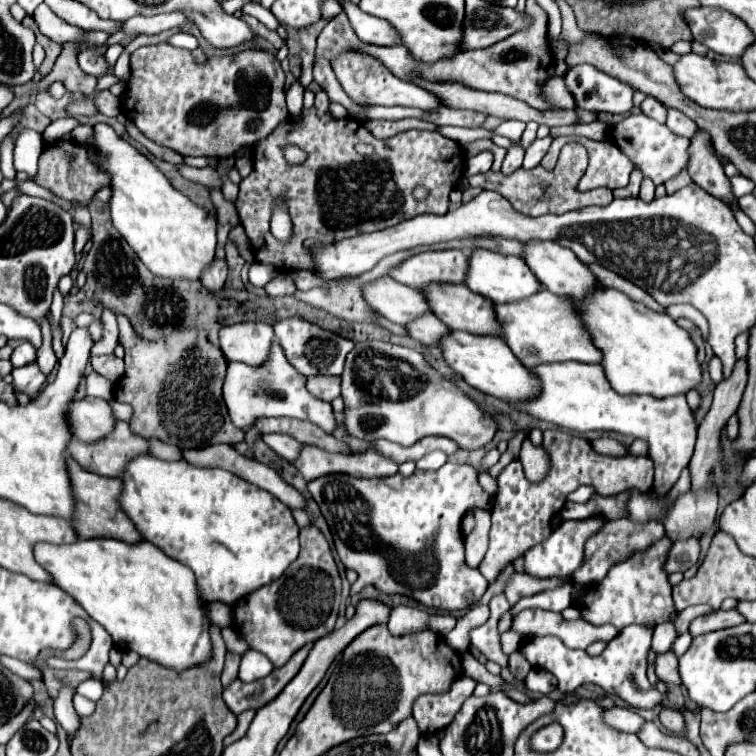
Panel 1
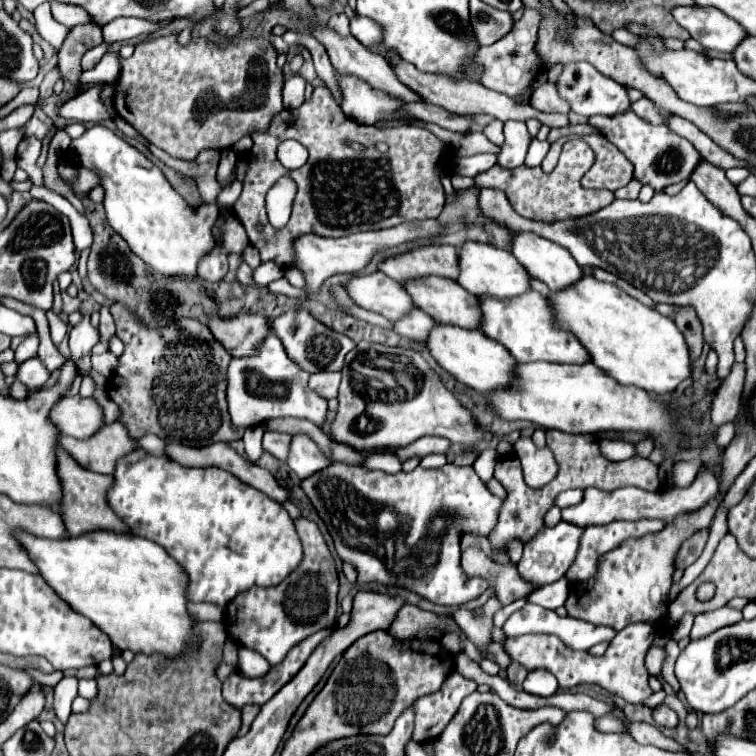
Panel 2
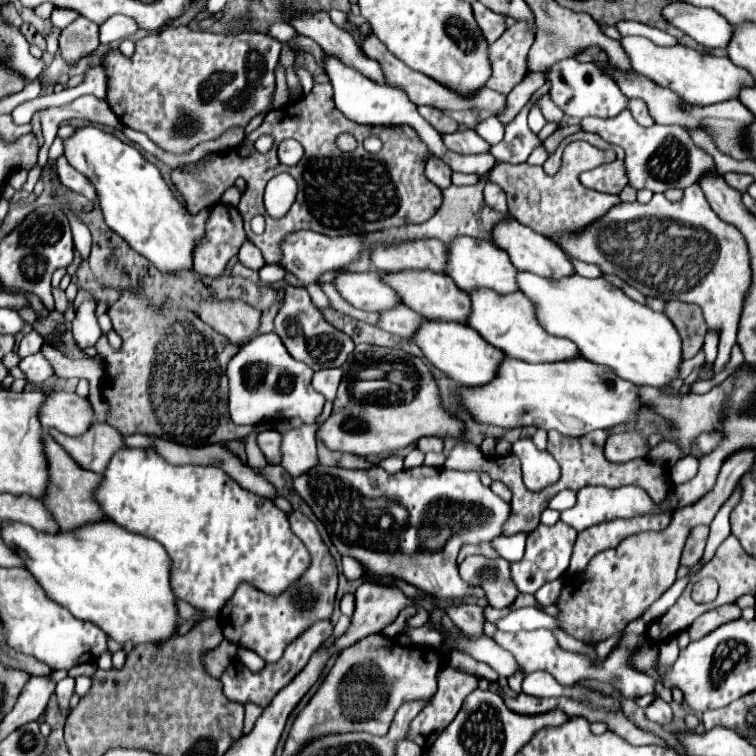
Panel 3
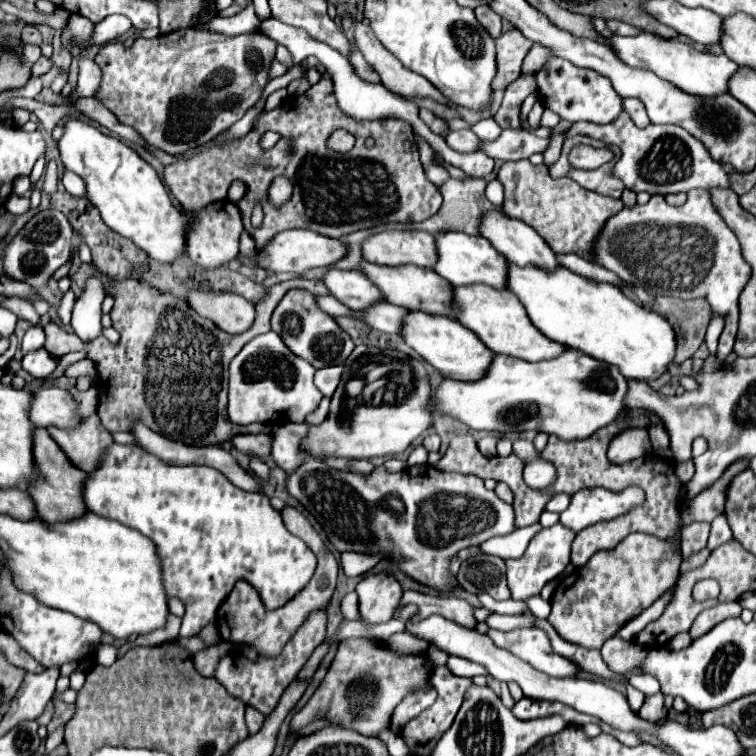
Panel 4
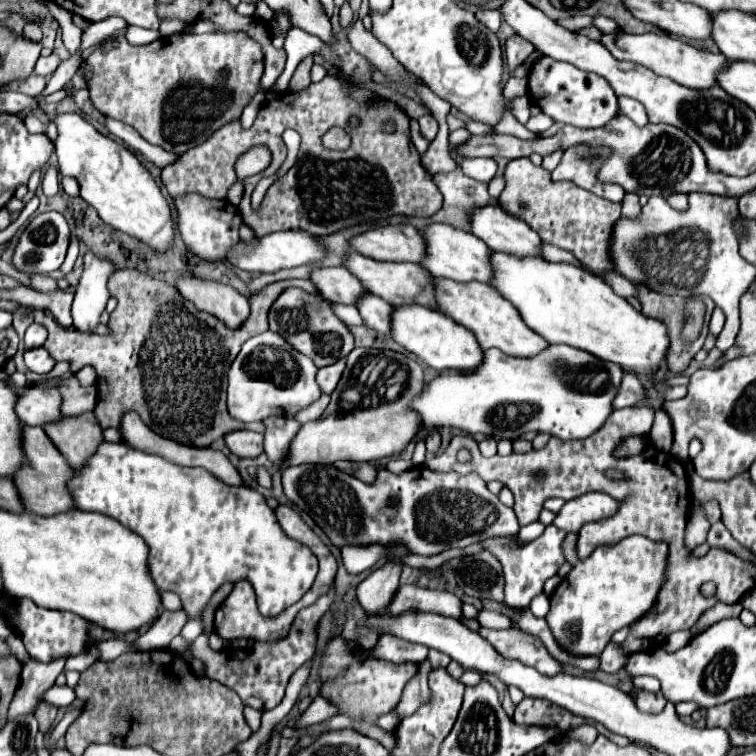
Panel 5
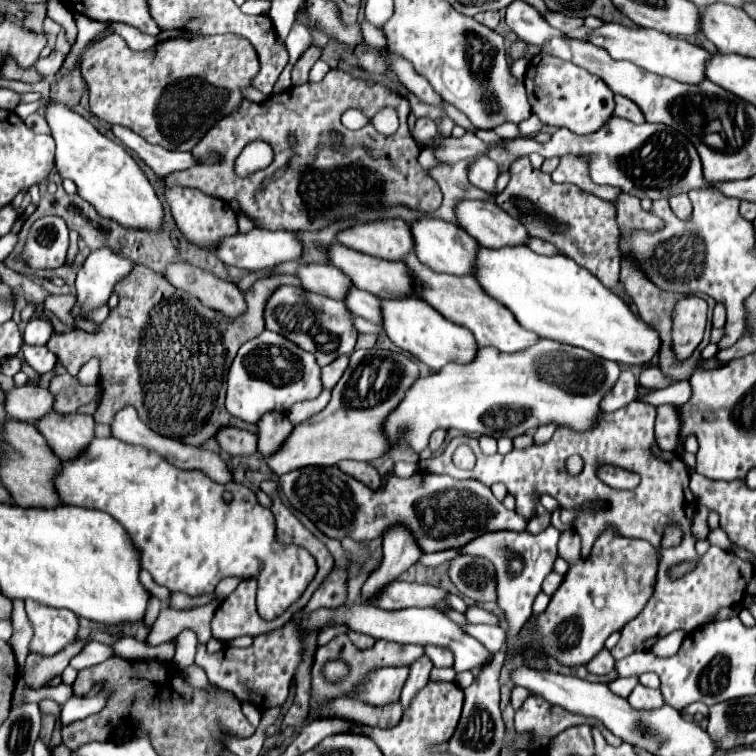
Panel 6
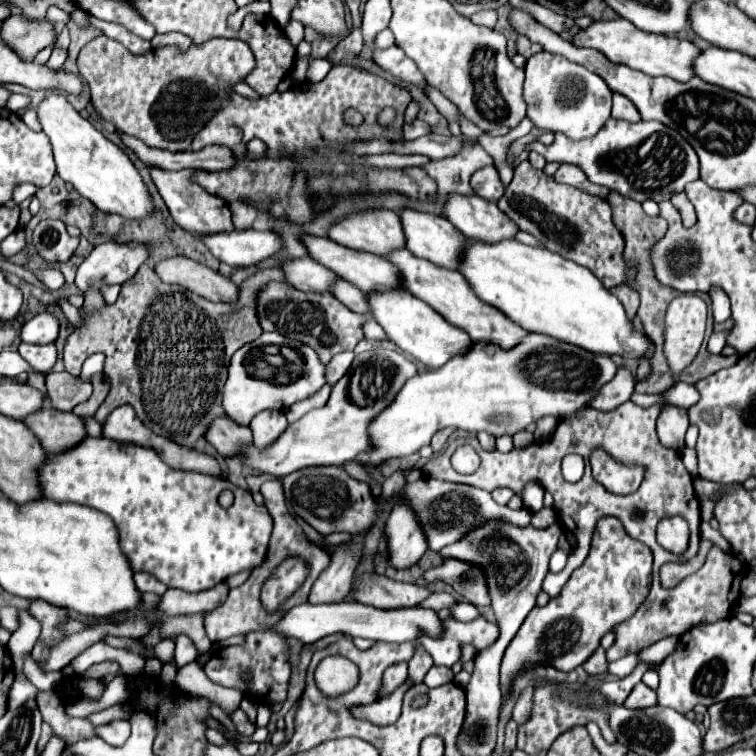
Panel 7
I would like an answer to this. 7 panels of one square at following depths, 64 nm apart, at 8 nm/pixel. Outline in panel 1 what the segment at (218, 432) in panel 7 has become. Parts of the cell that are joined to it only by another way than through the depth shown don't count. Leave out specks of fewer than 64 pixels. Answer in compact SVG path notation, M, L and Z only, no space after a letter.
M264 434L262 440L272 448L280 458L292 462L296 460L296 448L300 448L300 442L288 434Z

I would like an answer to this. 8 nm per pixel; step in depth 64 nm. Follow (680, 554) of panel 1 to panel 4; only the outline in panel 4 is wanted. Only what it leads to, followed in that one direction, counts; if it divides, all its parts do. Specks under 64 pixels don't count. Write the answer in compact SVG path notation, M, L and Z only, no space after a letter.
M708 522L686 524L686 528L682 528L682 542L680 542L682 556L688 558L692 552L702 550L706 546L708 532L710 532L710 524Z

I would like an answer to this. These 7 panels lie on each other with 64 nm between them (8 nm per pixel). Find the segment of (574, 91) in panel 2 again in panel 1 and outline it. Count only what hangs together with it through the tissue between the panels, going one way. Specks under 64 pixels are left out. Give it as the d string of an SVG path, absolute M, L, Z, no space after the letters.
M592 64L568 68L564 74L564 84L580 110L590 110L596 114L626 114L632 108L632 86L600 72Z

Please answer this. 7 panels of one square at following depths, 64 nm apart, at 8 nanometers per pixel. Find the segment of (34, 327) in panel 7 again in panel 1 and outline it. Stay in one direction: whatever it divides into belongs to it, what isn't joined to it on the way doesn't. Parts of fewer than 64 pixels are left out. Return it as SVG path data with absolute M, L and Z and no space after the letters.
M22 342L20 346L14 348L14 354L12 354L10 360L12 360L14 368L24 366L24 364L28 364L28 362L34 362L34 360L36 360L36 348L34 348L30 342Z

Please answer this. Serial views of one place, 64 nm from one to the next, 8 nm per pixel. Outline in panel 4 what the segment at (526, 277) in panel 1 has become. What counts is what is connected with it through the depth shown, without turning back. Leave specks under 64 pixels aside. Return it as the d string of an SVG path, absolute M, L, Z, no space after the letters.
M438 232L436 236L436 264L434 272L446 278L450 284L488 284L494 288L504 288L504 272L506 272L506 258L500 256L488 240L482 236L470 236L464 232Z

